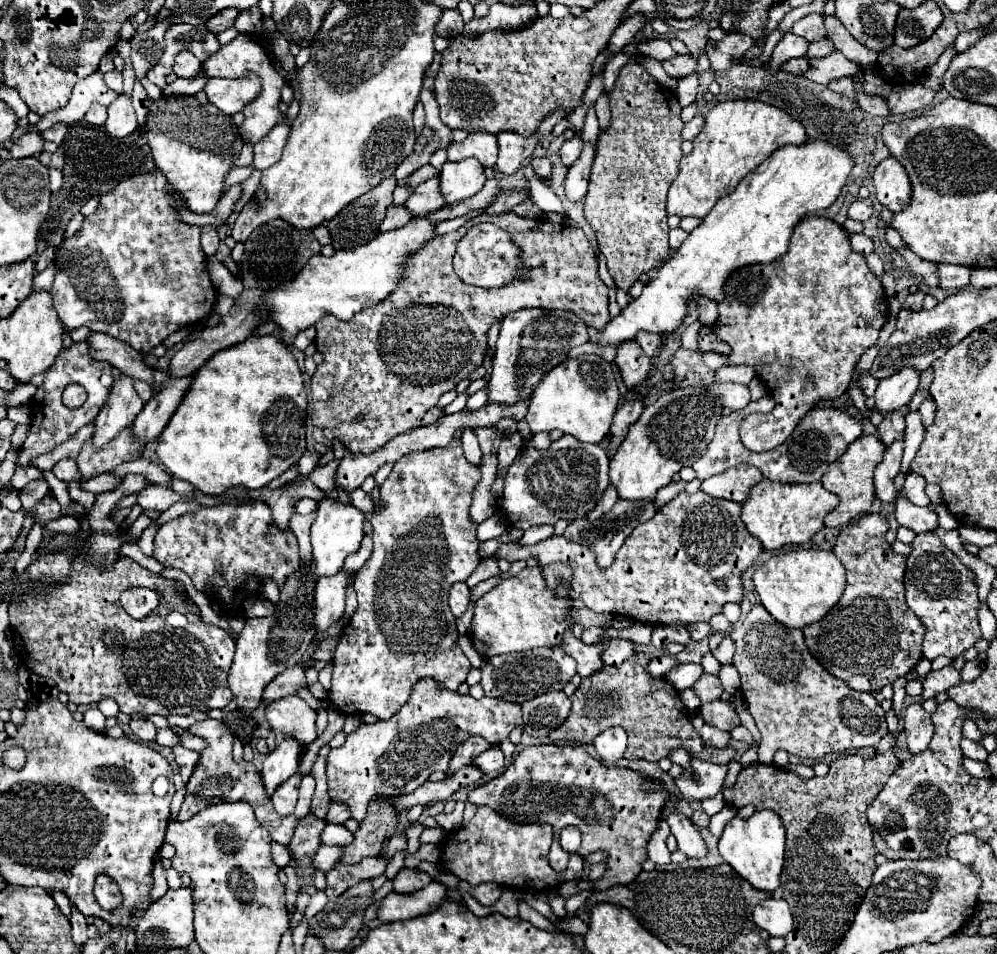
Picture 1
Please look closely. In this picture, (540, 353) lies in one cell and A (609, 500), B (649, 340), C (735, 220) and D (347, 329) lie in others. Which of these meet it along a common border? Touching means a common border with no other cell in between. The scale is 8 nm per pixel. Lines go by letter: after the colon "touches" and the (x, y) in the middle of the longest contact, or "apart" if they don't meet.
A: apart
B: apart
C: touches (587, 332)
D: touches (549, 309)

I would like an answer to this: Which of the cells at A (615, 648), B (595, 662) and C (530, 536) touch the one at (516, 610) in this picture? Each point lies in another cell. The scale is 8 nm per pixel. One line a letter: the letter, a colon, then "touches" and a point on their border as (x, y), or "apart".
A: apart
B: touches (562, 636)
C: apart

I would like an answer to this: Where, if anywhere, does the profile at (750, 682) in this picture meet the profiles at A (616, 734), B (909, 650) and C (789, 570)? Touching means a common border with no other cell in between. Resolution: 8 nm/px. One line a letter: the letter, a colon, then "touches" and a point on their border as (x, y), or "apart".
A: apart
B: touches (827, 670)
C: touches (777, 620)

